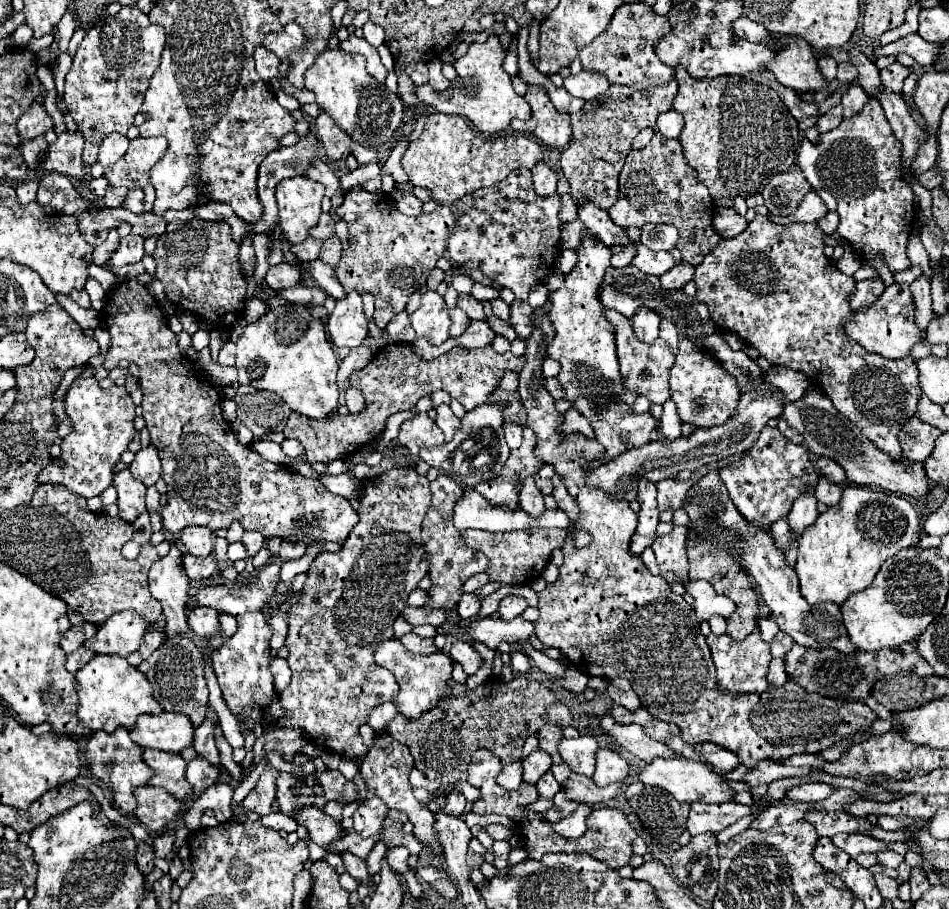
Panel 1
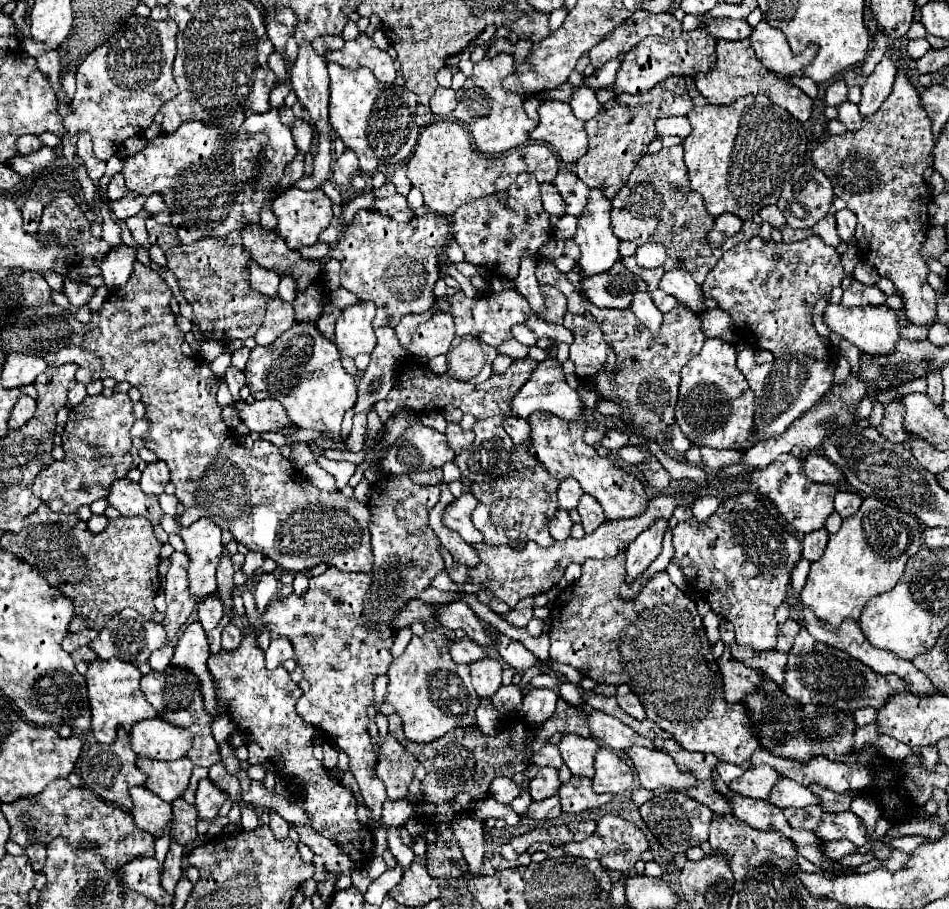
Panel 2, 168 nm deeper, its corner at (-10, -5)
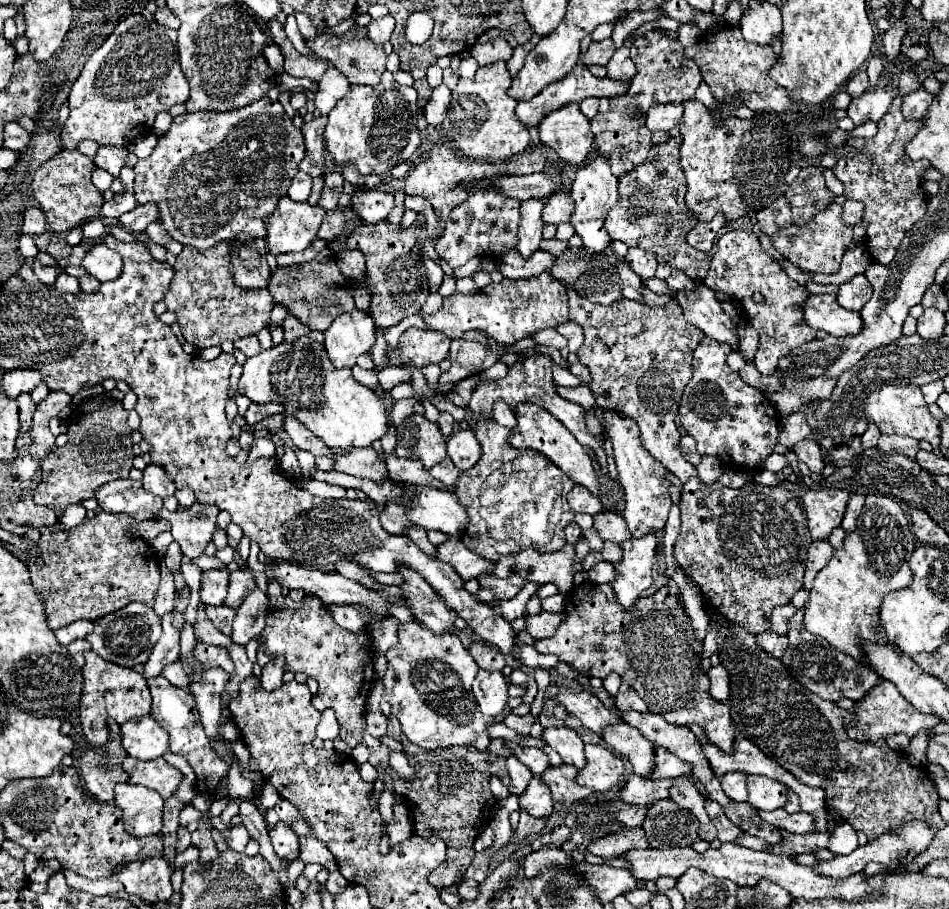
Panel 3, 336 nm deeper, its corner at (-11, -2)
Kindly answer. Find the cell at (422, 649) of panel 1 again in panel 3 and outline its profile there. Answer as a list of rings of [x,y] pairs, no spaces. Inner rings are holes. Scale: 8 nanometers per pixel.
[[[474,642],[468,648],[468,652],[470,652],[470,656],[474,656],[474,662],[480,668],[486,668],[486,670],[502,670],[506,666],[504,656],[496,648],[492,648],[492,646],[484,644],[484,642]]]

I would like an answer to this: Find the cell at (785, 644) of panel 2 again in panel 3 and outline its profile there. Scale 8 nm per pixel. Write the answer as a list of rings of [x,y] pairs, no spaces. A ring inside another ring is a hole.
[[[786,604],[786,606],[780,606],[780,608],[774,608],[772,612],[772,630],[776,634],[786,634],[788,632],[788,620],[796,614],[796,606],[794,604]]]

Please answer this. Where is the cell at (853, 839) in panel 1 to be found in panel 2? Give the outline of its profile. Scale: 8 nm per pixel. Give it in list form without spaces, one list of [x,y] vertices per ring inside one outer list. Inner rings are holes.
[[[839,839],[839,841],[825,841],[823,843],[823,855],[827,855],[827,859],[841,859],[849,853],[855,851],[855,845],[849,843],[847,839]]]

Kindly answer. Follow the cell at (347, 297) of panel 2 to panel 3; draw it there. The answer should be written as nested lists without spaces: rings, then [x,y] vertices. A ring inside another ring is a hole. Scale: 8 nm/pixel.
[[[360,284],[360,286],[354,288],[354,304],[360,310],[368,310],[368,306],[370,306],[370,292],[366,290],[364,284]]]

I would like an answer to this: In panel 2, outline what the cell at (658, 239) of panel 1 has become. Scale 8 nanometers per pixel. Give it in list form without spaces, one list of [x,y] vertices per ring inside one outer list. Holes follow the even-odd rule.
[[[645,243],[645,245],[637,247],[635,259],[637,259],[639,267],[653,269],[653,267],[663,265],[663,261],[667,259],[667,253],[665,253],[665,247],[661,247],[659,243]]]

